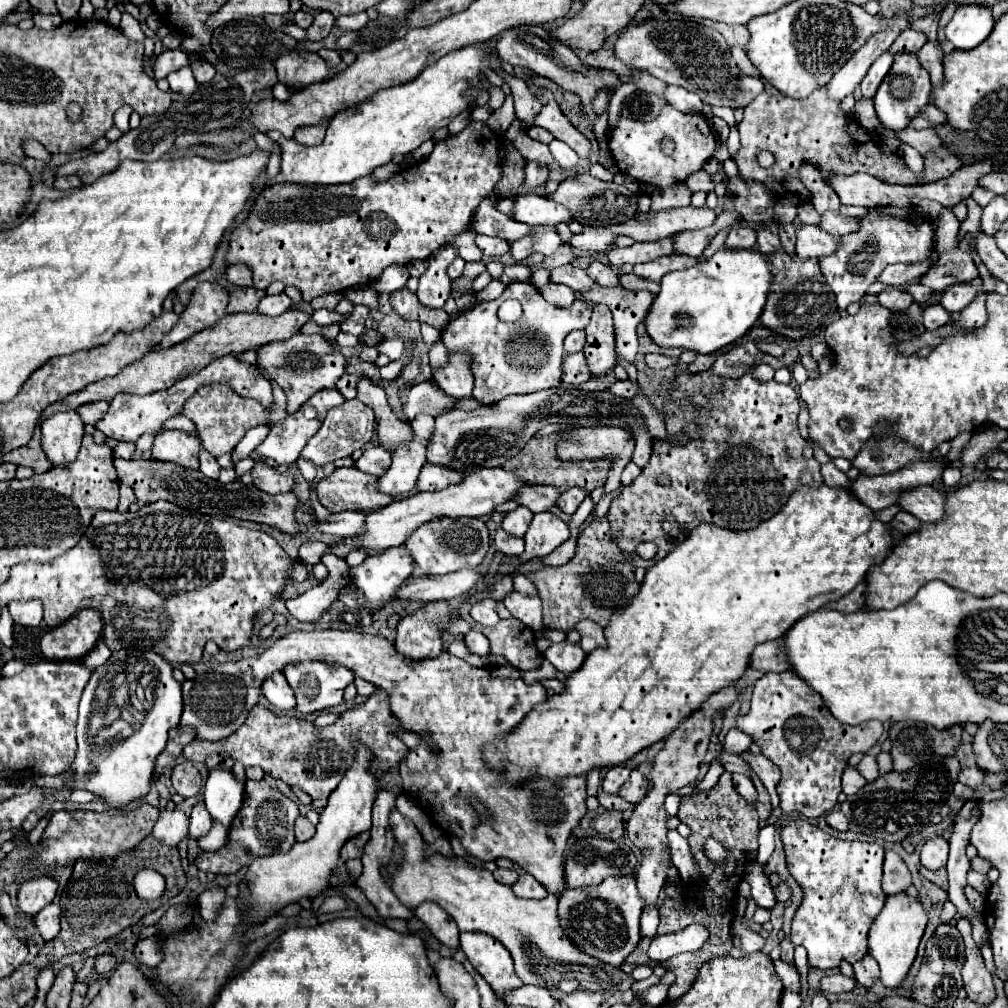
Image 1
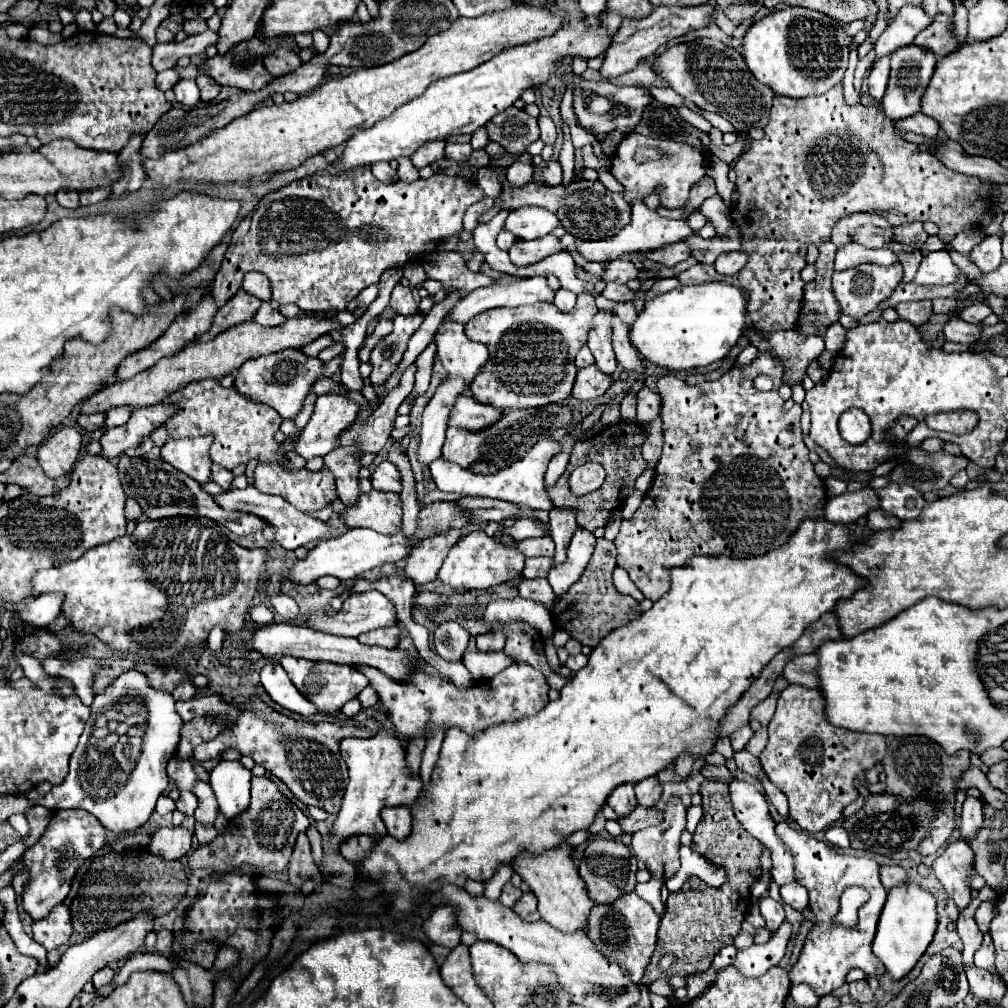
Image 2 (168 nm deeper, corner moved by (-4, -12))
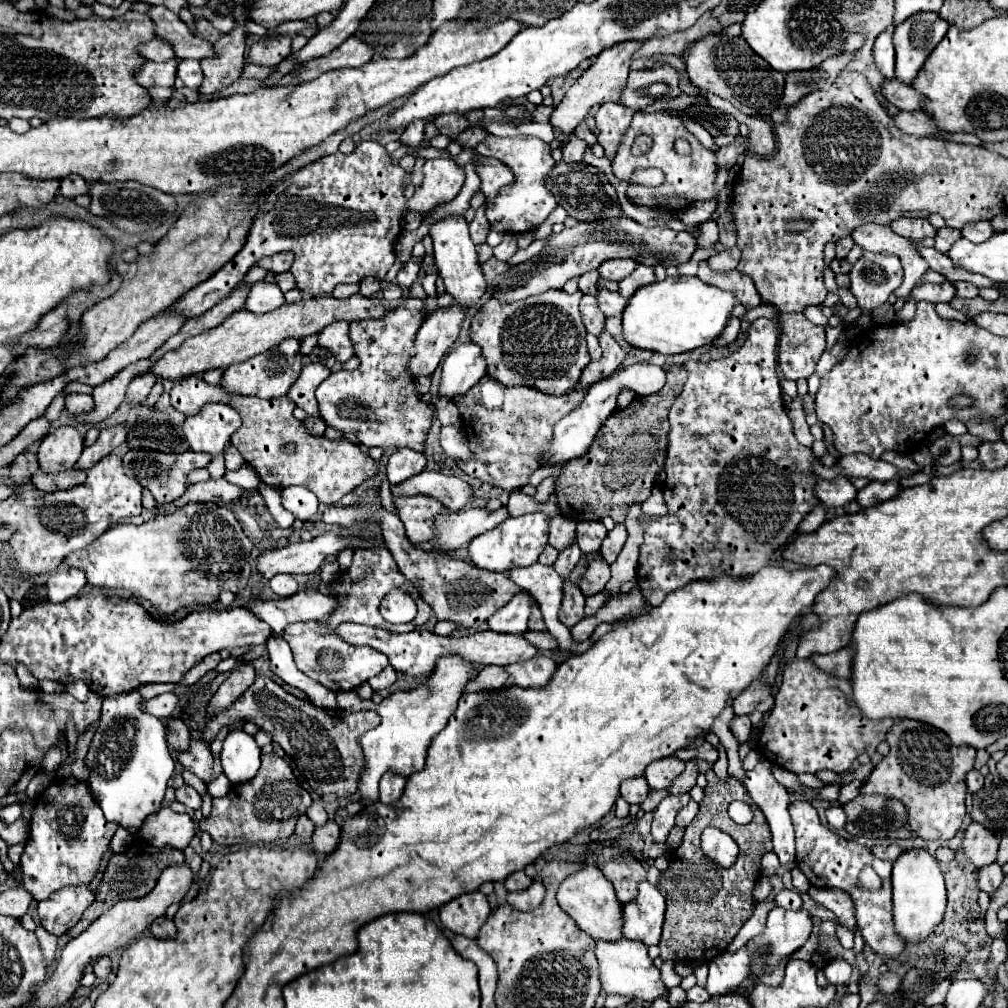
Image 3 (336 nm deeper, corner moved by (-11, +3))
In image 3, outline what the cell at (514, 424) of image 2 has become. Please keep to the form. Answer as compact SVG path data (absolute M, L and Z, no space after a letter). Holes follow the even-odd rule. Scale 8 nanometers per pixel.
M437 399L435 409L437 409L437 417L439 417L441 425L455 425L455 427L461 425L461 417L459 417L459 411L453 401L439 401Z

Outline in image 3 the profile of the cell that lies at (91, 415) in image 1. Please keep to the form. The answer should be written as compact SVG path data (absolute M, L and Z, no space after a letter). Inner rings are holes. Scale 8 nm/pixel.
M71 393L71 395L65 397L65 407L73 415L85 415L85 413L91 413L91 409L95 409L95 401L93 401L91 395Z

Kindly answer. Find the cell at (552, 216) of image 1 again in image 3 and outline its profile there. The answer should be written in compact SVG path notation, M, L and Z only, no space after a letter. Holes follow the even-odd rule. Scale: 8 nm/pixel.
M489 135L483 143L477 147L479 155L489 155L503 161L517 173L517 181L509 187L503 187L499 195L495 197L493 205L487 209L487 219L497 231L507 231L507 233L521 233L521 231L533 231L537 229L549 213L557 207L555 197L549 193L549 189L543 183L543 177L551 171L555 165L555 159L551 157L551 147L537 139L537 137L495 137Z

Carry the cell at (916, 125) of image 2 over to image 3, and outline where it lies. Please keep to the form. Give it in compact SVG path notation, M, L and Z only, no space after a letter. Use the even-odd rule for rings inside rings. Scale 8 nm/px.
M885 79L883 95L891 105L899 107L901 111L923 111L923 103L925 103L923 95L917 93L913 87L899 85L899 81L895 79Z

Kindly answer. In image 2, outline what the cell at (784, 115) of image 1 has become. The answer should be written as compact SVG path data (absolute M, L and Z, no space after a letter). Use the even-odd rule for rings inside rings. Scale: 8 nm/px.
M838 84L836 88L830 88L828 92L824 92L820 96L808 96L808 98L774 96L770 122L764 128L764 138L752 142L752 146L734 162L734 172L738 176L738 180L736 180L738 204L734 204L730 216L732 216L732 222L736 224L736 228L740 230L740 238L742 238L740 250L748 252L748 264L740 270L738 284L740 284L740 288L744 288L744 292L748 292L748 318L750 318L748 324L762 334L772 334L772 332L778 332L778 330L794 330L796 328L796 316L800 316L800 296L804 296L804 280L800 278L800 272L806 266L806 258L800 256L798 252L802 248L808 248L810 244L820 244L824 240L830 240L830 234L832 234L832 228L834 228L836 220L840 220L848 214L854 214L854 212L874 212L874 214L880 214L882 218L886 218L892 228L902 226L902 224L910 224L910 222L922 222L922 224L934 222L940 228L938 238L944 244L948 244L948 242L952 242L952 238L956 234L978 228L984 212L988 212L992 208L992 198L990 198L992 184L988 184L988 180L976 180L976 176L966 176L966 174L954 172L954 170L946 168L940 160L936 160L930 152L922 152L916 144L910 144L910 142L902 140L894 132L894 122L888 120L888 116L884 116L884 112L880 108L862 106L860 102L856 106L846 104L844 94L842 94L842 84Z

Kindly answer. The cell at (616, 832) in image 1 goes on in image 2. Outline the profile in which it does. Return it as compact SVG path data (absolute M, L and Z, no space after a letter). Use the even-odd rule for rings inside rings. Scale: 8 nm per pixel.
M638 806L630 816L626 818L620 818L620 826L624 830L624 834L634 834L636 830L642 830L646 826L654 826L662 820L662 810L658 808L644 808L644 806Z

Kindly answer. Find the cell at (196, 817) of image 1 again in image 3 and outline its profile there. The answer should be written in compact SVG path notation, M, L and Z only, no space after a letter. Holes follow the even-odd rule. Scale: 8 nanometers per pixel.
M193 733L191 749L187 753L179 753L177 759L185 769L195 773L201 781L209 783L213 779L213 755L209 751L209 743L195 741L195 735L197 733Z

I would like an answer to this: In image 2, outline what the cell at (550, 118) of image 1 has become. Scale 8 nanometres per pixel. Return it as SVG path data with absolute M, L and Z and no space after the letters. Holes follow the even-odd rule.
M540 116L538 118L538 128L540 128L540 140L544 144L554 144L556 142L556 126L550 120L550 116Z

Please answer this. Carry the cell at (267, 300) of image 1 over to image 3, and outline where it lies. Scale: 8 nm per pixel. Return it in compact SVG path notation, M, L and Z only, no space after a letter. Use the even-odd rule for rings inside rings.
M263 279L251 287L245 309L253 311L253 313L269 313L283 303L285 303L285 297L283 297L281 289L277 287L277 283L269 283Z

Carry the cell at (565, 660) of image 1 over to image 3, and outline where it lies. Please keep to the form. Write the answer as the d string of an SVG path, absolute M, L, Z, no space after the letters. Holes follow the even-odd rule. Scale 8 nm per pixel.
M533 563L529 567L515 567L509 571L509 577L535 597L535 601L541 607L543 621L549 633L559 643L559 649L585 653L591 647L587 645L587 641L573 641L571 631L557 617L561 607L561 595L563 595L563 579L553 567L541 563Z

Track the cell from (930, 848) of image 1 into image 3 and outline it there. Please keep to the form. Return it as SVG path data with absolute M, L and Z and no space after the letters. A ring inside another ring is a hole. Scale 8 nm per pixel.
M971 823L963 833L961 855L977 869L991 865L997 857L997 849L999 849L999 839L979 823Z

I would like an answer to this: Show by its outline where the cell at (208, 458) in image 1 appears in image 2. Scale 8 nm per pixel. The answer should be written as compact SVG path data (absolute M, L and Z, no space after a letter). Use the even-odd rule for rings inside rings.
M212 464L212 476L214 476L214 482L220 484L224 490L228 490L234 480L234 474L228 468L220 468L218 464Z

